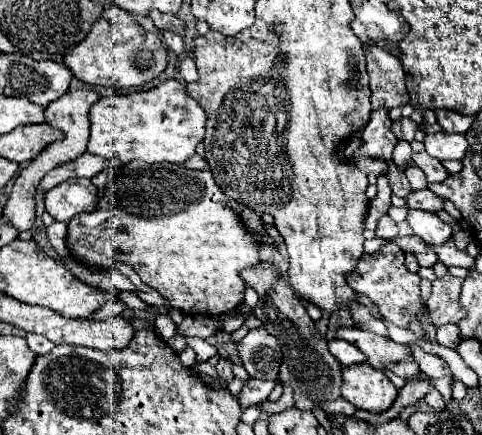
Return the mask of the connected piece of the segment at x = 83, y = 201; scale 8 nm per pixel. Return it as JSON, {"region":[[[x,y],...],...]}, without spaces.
{"region":[[[83,177],[63,181],[47,191],[45,209],[55,221],[69,223],[75,215],[97,209],[97,187]]]}

